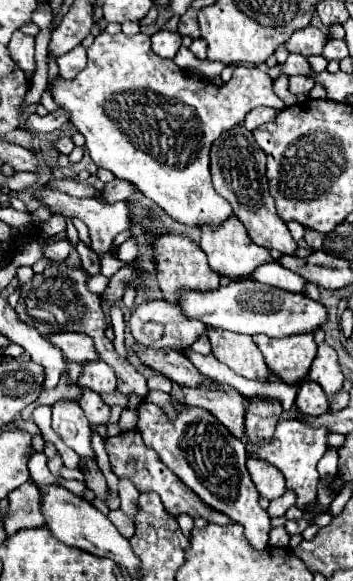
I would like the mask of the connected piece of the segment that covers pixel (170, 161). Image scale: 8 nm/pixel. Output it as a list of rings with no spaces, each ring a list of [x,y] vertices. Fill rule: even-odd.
[[[100,33],[88,51],[86,69],[70,81],[56,77],[54,83],[48,85],[48,93],[56,105],[70,115],[74,127],[86,137],[86,151],[98,167],[112,171],[120,179],[132,181],[138,191],[178,223],[190,227],[220,227],[234,213],[232,205],[214,191],[210,177],[210,145],[220,137],[220,133],[242,123],[254,107],[266,105],[284,109],[284,103],[276,97],[272,87],[274,79],[268,73],[242,65],[234,67],[234,75],[224,87],[218,87],[210,81],[188,75],[172,59],[156,55],[146,33],[138,33],[134,37],[126,37],[124,33]]]

